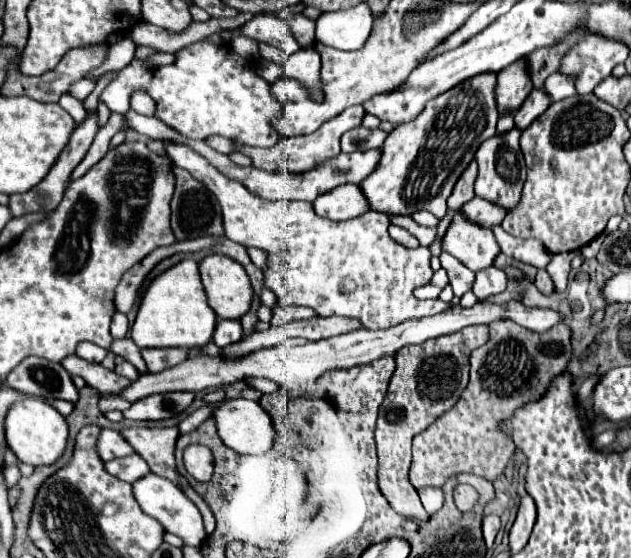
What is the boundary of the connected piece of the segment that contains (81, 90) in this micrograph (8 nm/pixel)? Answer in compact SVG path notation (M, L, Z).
M84 78L84 80L78 80L78 82L74 82L74 84L68 88L68 94L70 94L70 96L74 96L76 100L84 102L84 100L86 100L86 96L88 96L92 90L94 90L94 82Z

